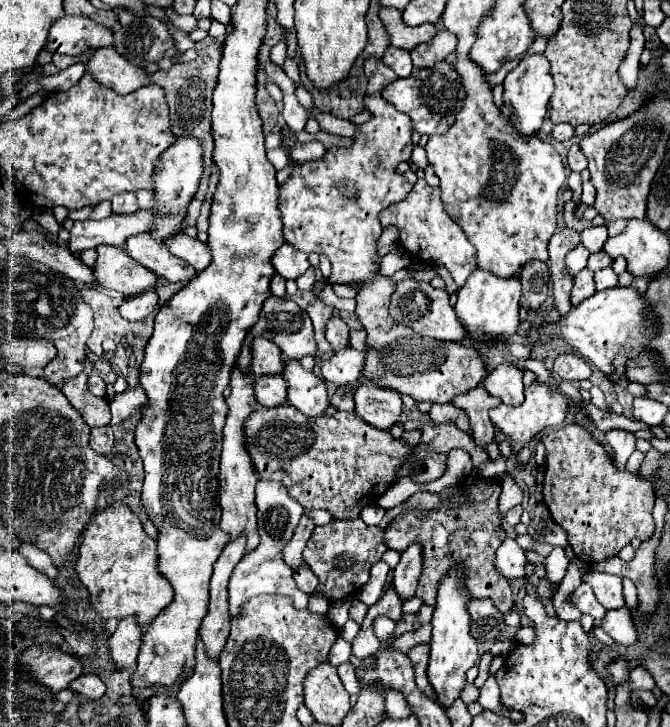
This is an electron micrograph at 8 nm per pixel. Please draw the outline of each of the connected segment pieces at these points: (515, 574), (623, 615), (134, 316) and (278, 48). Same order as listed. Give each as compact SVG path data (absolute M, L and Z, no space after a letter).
M506 538L496 552L496 568L506 578L522 578L524 576L524 550L514 542L514 538Z
M628 608L608 610L602 620L602 630L618 644L630 646L636 640L636 630L632 624L632 616Z
M154 290L136 294L136 296L126 296L124 302L120 304L120 314L126 320L140 320L154 310L156 302L158 302L158 296Z
M278 42L276 46L272 46L272 50L270 50L270 60L272 60L274 64L278 64L278 66L284 64L284 60L286 60L286 44L284 44L284 42Z

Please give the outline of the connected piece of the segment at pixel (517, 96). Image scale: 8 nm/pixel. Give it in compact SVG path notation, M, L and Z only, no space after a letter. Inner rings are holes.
M528 54L520 60L520 64L512 72L508 72L504 80L504 104L514 108L512 122L522 134L528 136L540 130L552 92L554 92L554 80L550 74L550 62L544 54Z

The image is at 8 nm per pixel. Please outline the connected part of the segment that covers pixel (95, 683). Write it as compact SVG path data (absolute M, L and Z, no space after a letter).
M82 674L70 686L74 692L78 692L80 696L84 696L88 700L96 700L106 692L106 684L96 674Z

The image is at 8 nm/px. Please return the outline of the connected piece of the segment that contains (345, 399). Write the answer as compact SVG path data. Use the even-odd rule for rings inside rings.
M342 384L342 386L336 388L336 392L332 396L332 406L336 406L338 410L354 412L354 400L352 400L352 388L350 388L350 384Z

